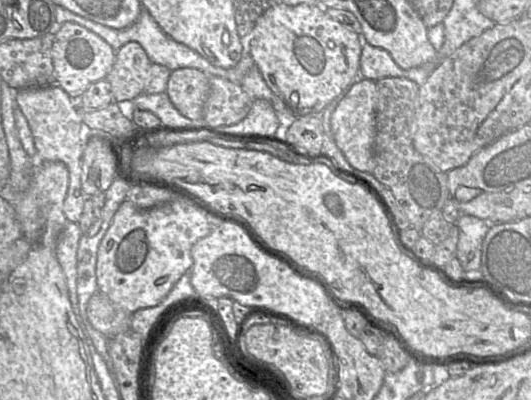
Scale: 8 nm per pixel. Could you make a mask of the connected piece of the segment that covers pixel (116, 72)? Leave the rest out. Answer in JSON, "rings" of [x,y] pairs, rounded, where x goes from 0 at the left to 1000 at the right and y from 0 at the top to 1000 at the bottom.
{"rings":[[[241,105],[222,123],[198,195],[207,213],[213,250],[250,250],[271,233],[284,160],[273,125],[258,105]]]}

